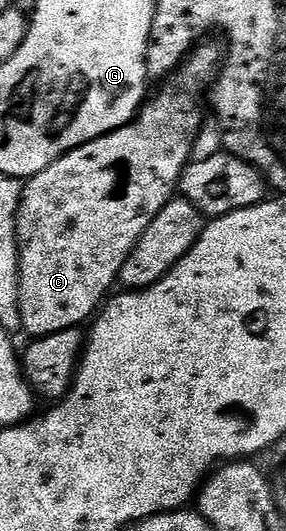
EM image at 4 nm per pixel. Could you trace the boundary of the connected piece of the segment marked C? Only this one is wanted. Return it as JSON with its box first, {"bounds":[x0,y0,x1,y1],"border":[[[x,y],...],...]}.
{"bounds":[18,44,224,338],"border":[[[199,44],[176,74],[176,80],[186,89],[166,89],[163,93],[156,94],[154,101],[153,97],[147,100],[139,109],[137,117],[124,127],[106,133],[100,139],[89,141],[78,149],[73,149],[72,152],[56,159],[56,163],[52,163],[52,167],[40,171],[23,184],[22,202],[18,208],[18,306],[20,307],[22,329],[30,332],[31,338],[47,337],[56,331],[65,329],[77,329],[83,324],[81,321],[89,322],[99,312],[103,302],[107,300],[108,294],[111,292],[109,289],[116,285],[118,273],[124,267],[130,252],[136,247],[140,235],[144,235],[144,231],[148,231],[148,223],[152,223],[152,219],[156,219],[156,215],[160,215],[162,208],[175,196],[182,180],[182,173],[185,172],[186,166],[195,156],[194,140],[197,139],[198,128],[202,125],[202,109],[198,106],[198,97],[190,89],[198,89],[201,85],[209,86],[217,78],[224,65],[223,50],[220,51],[216,46],[206,44]]]}

